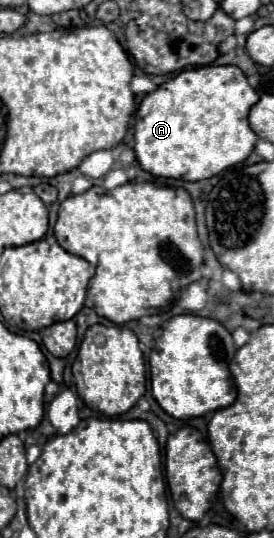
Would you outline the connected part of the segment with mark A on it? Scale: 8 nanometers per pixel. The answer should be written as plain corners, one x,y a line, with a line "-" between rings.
234,65
184,69
148,93
134,115
134,153
140,167
156,177
196,182
242,163
258,137
248,125
248,111
258,93

